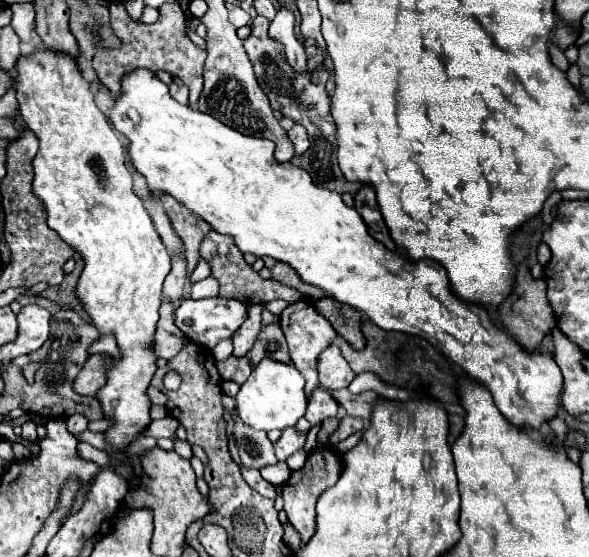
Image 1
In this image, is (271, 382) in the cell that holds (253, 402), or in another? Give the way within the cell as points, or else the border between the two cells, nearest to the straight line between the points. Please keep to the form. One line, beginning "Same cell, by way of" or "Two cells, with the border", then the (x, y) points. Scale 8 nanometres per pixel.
Same cell, by way of (258, 402)

